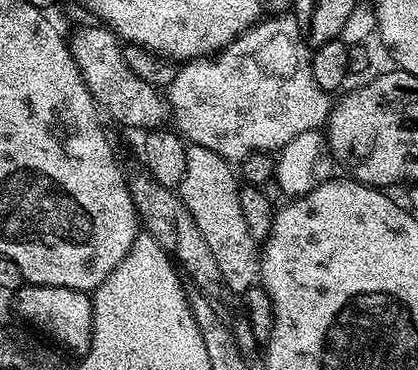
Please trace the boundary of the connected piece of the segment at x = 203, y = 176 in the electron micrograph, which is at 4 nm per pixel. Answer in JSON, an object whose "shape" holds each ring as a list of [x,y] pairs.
{"shape":[[[189,144],[186,145],[185,151],[187,172],[183,172],[183,180],[179,187],[183,204],[187,212],[191,212],[199,232],[203,232],[207,248],[211,248],[219,264],[222,283],[226,287],[230,286],[237,296],[244,295],[259,278],[259,242],[251,236],[247,220],[243,220],[243,208],[239,208],[238,175],[230,162],[223,156],[211,152],[211,148]]]}

